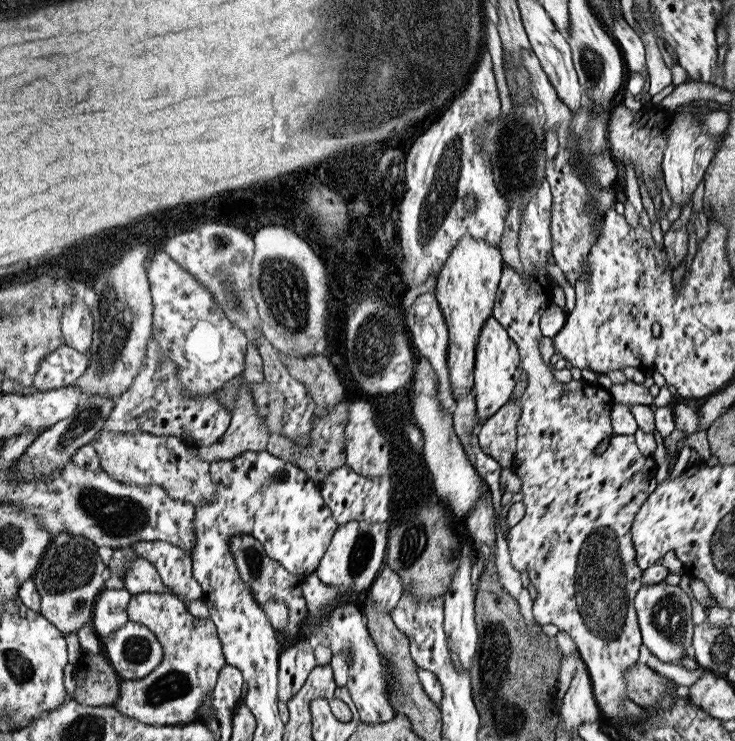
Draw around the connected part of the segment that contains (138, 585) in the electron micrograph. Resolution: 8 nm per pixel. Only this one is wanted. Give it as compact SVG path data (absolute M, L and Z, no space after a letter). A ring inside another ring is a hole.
M137 560L131 564L131 568L125 576L125 590L129 590L135 596L141 592L173 596L173 590L163 584L163 578L159 576L157 568L149 560Z

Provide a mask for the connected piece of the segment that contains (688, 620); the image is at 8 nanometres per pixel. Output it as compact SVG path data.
M665 580L659 584L643 584L641 590L637 590L635 600L635 614L637 614L637 626L641 634L643 646L653 654L657 660L665 664L679 664L683 666L683 658L691 656L691 642L693 642L693 610L691 610L691 598L679 588L671 586Z

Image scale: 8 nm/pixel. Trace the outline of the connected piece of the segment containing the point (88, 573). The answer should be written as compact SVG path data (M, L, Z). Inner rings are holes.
M61 532L59 536L51 538L51 544L47 546L47 552L41 560L41 566L35 570L31 578L41 596L39 614L43 618L49 618L49 622L53 622L57 630L61 630L63 638L67 638L69 632L77 632L79 628L91 624L95 600L105 590L107 566L99 558L97 550L99 546L85 536Z

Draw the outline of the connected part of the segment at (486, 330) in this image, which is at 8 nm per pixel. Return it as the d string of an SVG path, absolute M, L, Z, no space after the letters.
M489 318L487 324L481 328L481 338L477 340L477 366L475 366L475 382L473 382L473 394L477 400L477 414L485 422L491 418L501 406L505 406L513 394L515 382L521 376L521 354L517 348L517 342L509 336L507 328L497 318Z

